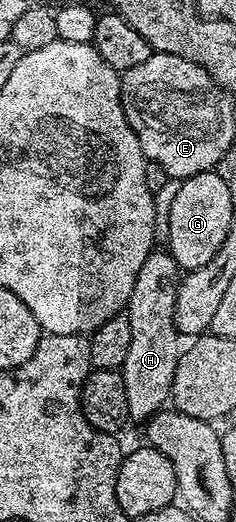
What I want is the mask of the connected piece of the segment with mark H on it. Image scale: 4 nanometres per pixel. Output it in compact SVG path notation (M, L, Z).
M154 249L147 256L147 260L143 260L143 268L139 268L139 276L135 280L135 288L131 292L127 307L131 324L131 344L127 347L127 356L120 371L123 388L127 388L129 422L133 424L148 422L170 401L173 393L173 377L179 353L179 335L173 325L179 267L171 255L160 249Z

